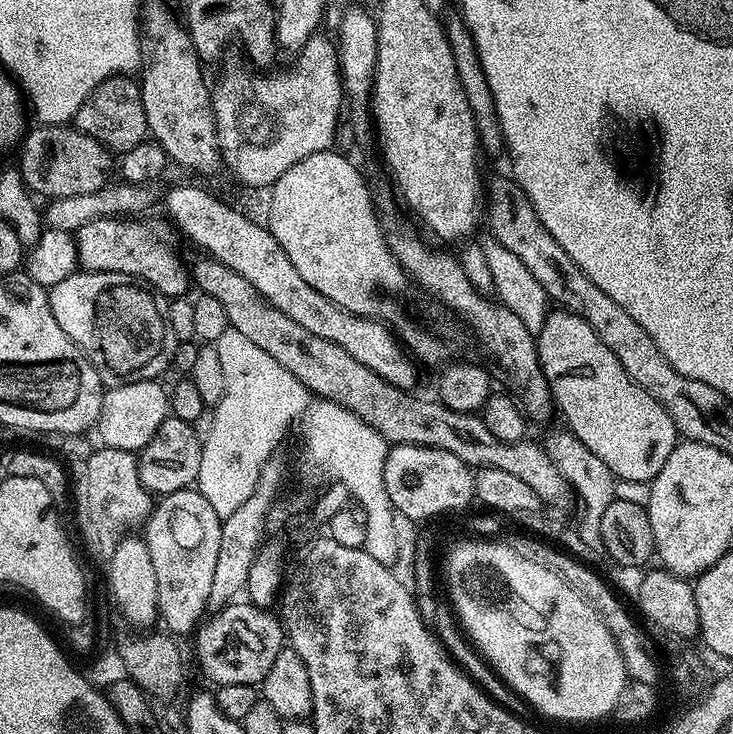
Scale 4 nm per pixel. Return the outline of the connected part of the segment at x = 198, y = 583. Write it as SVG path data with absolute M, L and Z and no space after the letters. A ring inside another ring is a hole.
M190 487L159 497L143 525L142 539L150 550L150 562L154 562L154 574L158 582L156 611L169 633L191 633L205 615L210 586L214 582L214 565L218 562L221 523L222 518L214 506L206 502L199 490Z

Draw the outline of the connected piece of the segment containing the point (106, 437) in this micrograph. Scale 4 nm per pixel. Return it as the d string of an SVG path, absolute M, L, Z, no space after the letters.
M159 379L130 382L117 388L109 387L102 398L102 410L96 420L95 431L100 432L99 443L105 448L117 448L136 454L154 438L158 426L170 414L170 396Z

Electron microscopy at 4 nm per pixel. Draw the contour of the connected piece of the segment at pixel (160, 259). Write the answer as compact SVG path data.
M139 219L95 220L78 229L74 235L79 267L85 272L117 272L125 278L139 278L161 297L183 297L187 293L184 291L190 288L190 276L186 268L172 257L167 242L160 237L160 232L154 225L139 224L136 220Z

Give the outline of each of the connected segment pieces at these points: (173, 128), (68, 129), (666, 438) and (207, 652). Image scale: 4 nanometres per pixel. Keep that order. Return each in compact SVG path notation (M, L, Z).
M143 5L140 54L142 63L138 69L138 83L142 110L146 110L148 136L162 146L175 167L177 164L180 168L189 168L200 176L212 176L221 171L222 157L220 143L216 141L212 93L210 84L204 81L205 65L188 37L187 27L176 25L166 5Z
M36 126L33 129L19 145L18 171L29 193L37 192L32 194L43 198L66 198L78 194L94 194L94 190L109 183L108 171L111 168L113 171L114 160L108 149L100 147L96 141L83 136L72 126Z
M549 311L535 341L544 377L548 379L548 389L552 391L555 407L568 423L565 424L567 431L575 435L590 453L596 454L616 478L633 480L638 486L643 485L643 480L644 483L651 482L678 443L678 433L670 414L666 414L659 402L628 377L626 370L622 370L622 362L606 350L602 338L598 338L591 326L572 312Z
M233 602L222 611L209 615L195 629L196 658L200 662L205 678L212 686L231 684L260 686L279 652L286 647L281 621L271 611L253 607L248 602L240 603Z

